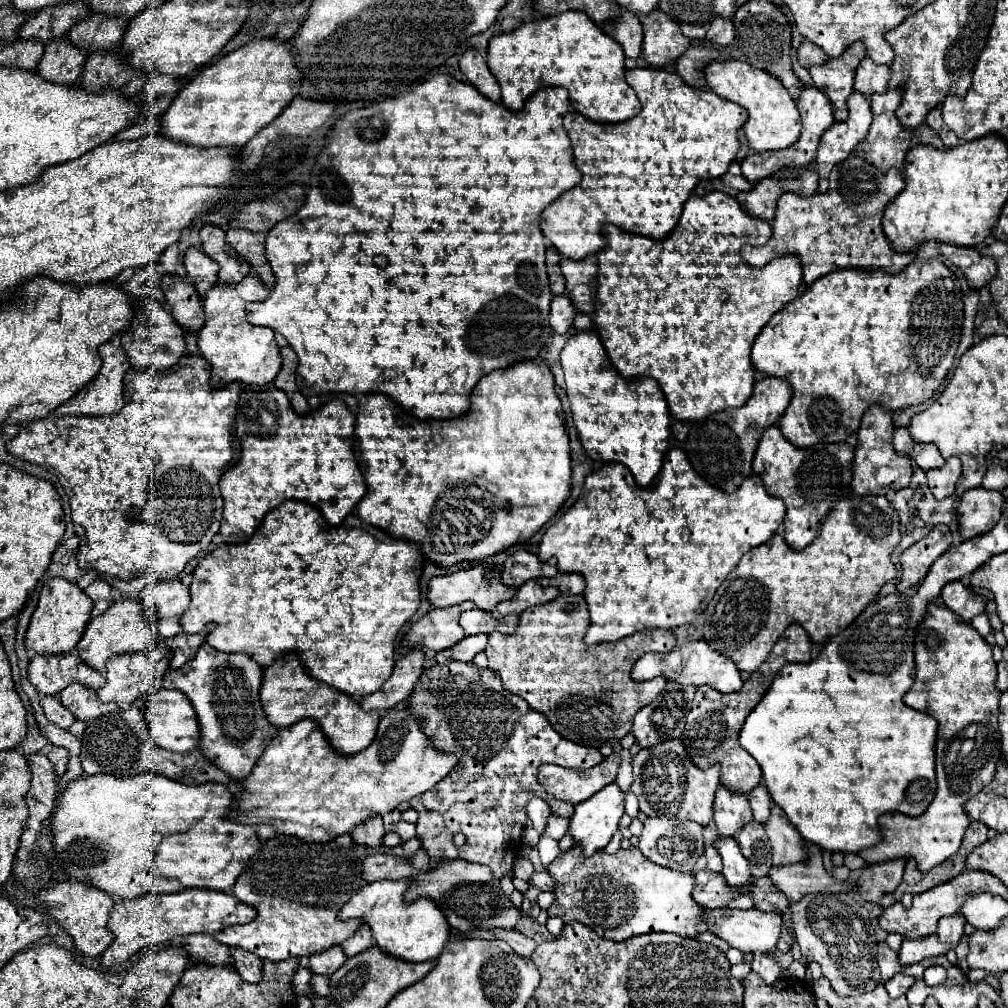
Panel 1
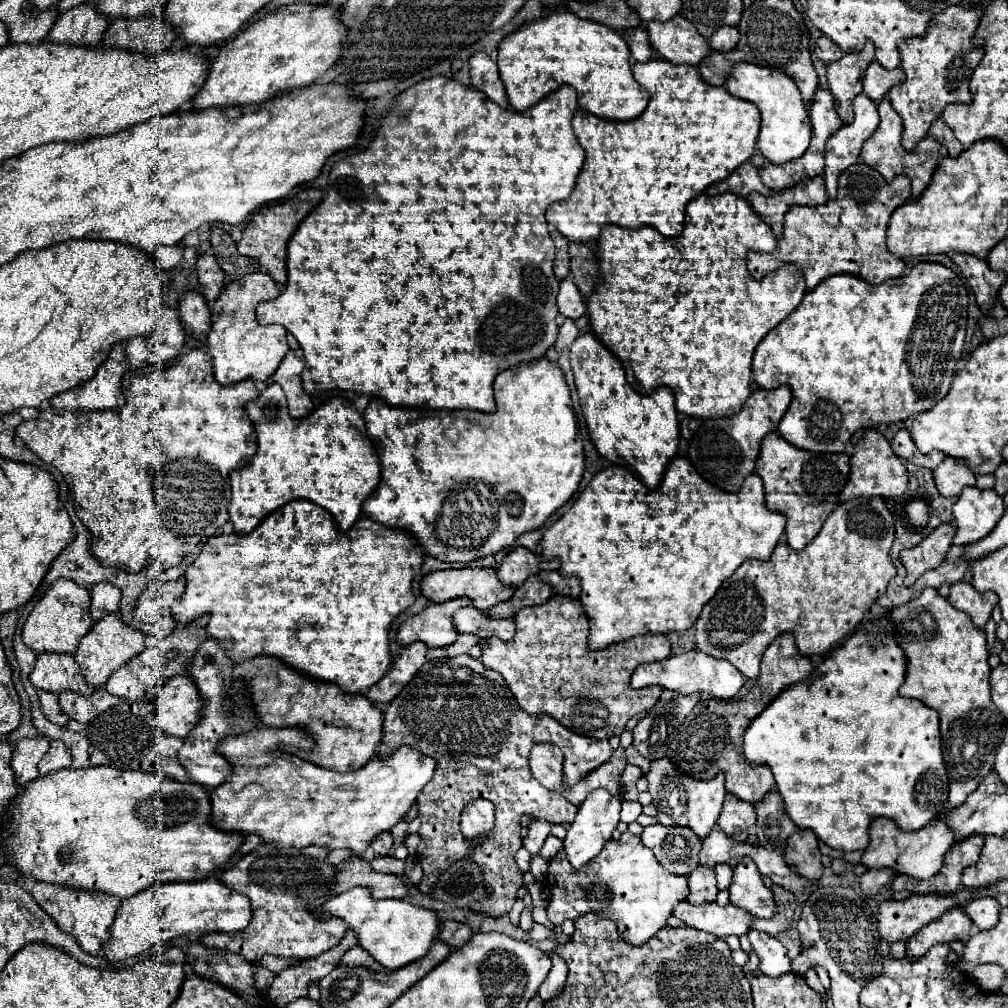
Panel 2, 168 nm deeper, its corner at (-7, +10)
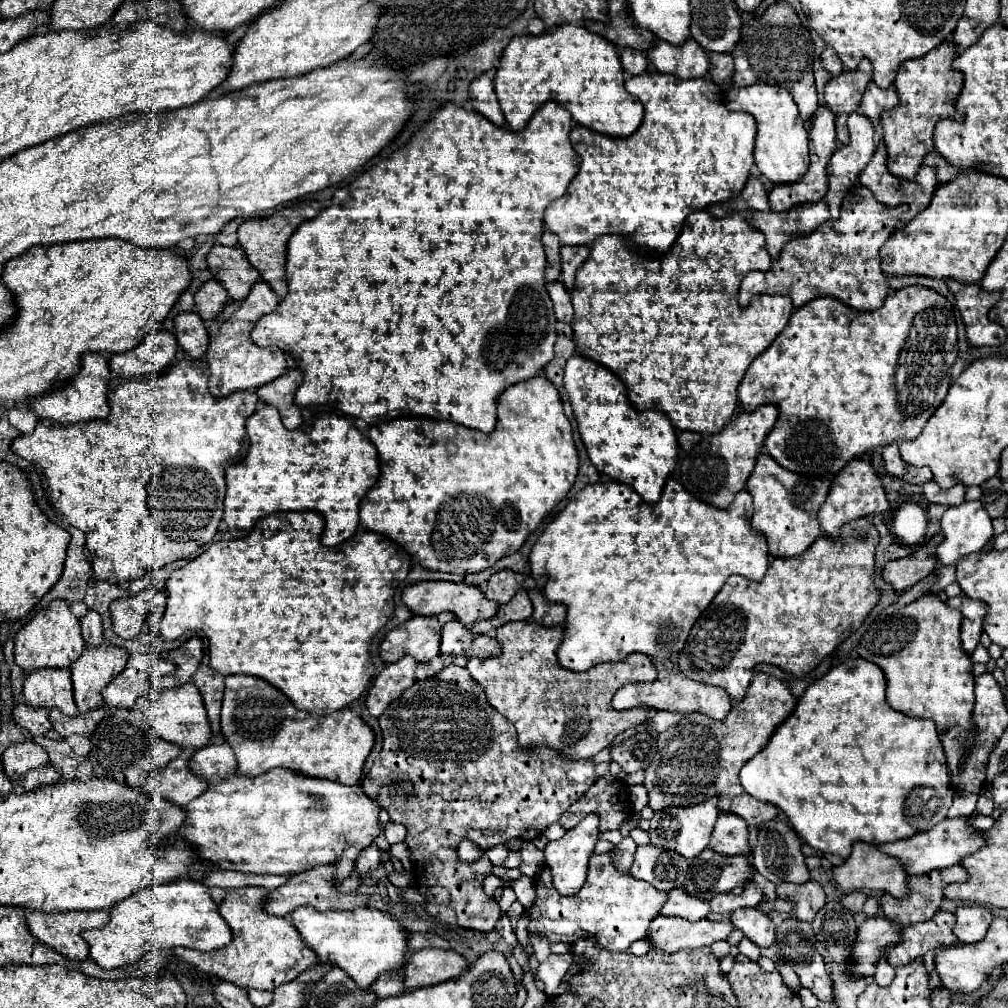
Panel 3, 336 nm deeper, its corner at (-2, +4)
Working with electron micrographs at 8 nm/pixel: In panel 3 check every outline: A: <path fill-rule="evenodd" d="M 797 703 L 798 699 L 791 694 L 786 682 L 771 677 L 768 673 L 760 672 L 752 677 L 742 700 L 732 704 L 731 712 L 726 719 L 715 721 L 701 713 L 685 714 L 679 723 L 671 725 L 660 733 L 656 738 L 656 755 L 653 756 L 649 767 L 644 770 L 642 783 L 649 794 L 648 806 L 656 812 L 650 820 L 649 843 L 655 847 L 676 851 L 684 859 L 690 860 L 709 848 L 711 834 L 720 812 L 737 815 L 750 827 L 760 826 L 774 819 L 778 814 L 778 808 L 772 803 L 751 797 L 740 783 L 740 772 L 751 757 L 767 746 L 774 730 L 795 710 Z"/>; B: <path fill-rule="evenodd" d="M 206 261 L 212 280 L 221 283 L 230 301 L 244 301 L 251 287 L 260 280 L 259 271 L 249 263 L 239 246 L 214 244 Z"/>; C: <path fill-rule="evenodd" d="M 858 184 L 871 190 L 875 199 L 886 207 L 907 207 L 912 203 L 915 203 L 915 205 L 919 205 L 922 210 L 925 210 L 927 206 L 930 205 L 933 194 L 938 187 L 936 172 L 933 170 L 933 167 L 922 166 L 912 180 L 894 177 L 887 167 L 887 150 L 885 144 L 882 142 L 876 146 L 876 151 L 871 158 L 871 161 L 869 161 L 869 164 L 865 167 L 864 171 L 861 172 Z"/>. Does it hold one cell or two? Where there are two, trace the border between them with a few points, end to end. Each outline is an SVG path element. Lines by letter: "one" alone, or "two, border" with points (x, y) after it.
A: two, border (655, 811), (673, 806), (684, 807), (696, 804), (708, 797), (715, 797), (719, 812)
B: one
C: one

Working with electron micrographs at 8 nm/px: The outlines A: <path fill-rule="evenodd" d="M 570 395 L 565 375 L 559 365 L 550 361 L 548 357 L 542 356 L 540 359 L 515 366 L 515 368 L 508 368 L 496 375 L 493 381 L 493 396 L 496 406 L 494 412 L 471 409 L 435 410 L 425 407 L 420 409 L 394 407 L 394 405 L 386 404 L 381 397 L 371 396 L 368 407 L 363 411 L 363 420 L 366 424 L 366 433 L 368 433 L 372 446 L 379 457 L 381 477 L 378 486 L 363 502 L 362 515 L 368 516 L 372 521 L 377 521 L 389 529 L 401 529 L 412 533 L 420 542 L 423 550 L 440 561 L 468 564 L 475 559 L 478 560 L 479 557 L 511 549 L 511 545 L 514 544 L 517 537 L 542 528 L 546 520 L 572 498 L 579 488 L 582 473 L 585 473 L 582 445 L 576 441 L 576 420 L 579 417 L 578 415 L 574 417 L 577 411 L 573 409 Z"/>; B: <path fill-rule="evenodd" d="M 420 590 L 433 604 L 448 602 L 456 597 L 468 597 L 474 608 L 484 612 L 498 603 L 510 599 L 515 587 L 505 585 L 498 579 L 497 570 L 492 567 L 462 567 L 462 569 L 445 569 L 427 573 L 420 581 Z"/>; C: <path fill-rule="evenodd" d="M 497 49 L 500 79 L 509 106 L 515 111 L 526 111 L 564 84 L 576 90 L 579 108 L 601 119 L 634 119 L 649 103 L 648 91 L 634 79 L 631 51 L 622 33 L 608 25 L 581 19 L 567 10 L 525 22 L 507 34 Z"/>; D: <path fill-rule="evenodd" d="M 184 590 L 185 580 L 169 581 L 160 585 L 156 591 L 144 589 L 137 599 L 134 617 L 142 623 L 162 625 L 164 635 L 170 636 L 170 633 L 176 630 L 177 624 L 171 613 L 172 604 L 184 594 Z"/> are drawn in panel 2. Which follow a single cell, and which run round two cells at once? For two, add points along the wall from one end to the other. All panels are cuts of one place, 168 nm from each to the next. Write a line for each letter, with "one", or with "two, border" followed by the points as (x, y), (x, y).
A: one
B: one
C: one
D: one

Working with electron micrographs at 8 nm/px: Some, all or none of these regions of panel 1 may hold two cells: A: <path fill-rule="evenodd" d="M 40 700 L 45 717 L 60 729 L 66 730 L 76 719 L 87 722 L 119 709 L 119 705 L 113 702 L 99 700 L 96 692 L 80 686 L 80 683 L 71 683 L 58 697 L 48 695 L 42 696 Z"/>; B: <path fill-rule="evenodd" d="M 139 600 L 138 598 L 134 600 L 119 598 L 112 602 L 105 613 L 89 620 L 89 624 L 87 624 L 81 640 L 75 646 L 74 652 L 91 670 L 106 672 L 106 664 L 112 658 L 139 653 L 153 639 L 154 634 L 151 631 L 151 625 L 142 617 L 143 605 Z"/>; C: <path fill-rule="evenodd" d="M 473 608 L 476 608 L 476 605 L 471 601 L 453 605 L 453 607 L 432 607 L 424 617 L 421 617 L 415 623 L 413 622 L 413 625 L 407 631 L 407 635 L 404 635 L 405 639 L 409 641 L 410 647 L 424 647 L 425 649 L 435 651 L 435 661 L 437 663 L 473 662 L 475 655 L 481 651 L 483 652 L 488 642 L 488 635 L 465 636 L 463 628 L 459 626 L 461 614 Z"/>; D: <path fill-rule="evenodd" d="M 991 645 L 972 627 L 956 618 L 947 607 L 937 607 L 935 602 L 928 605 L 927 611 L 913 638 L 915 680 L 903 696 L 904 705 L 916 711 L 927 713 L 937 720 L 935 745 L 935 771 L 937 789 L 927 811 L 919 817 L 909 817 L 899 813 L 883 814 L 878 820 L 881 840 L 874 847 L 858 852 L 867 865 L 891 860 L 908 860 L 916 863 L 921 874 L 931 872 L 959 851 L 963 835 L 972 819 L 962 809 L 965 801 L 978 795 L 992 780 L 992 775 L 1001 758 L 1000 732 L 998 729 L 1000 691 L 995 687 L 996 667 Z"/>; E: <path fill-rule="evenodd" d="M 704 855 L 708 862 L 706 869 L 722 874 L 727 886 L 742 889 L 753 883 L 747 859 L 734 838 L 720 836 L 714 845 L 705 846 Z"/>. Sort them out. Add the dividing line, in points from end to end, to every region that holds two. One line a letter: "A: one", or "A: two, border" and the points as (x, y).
A: two, border (58, 697), (57, 699), (75, 719)
B: one
C: two, border (466, 636), (447, 648), (436, 652)
D: one
E: two, border (714, 845), (721, 859), (722, 873)

